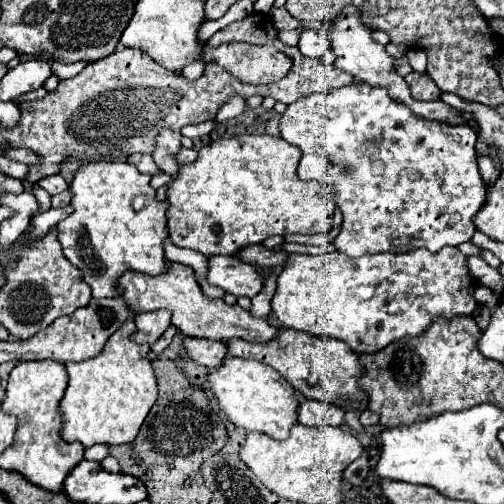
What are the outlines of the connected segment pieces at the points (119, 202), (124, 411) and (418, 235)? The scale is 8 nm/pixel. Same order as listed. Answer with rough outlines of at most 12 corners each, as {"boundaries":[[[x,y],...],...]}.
{"boundaries":[[[129,163],[71,181],[63,255],[93,297],[161,275],[167,201]],[[119,329],[65,363],[63,439],[131,443],[159,397],[149,345]],[[365,83],[287,105],[349,257],[437,253],[485,203],[469,125]]]}

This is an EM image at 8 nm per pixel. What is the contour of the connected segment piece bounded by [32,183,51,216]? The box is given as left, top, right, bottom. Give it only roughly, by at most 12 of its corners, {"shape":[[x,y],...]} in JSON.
{"shape":[[35,183],[32,193],[41,207],[33,216],[51,207],[51,196]]}

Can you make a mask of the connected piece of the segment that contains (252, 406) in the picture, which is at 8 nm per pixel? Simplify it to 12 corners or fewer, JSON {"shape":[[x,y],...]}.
{"shape":[[227,357],[209,383],[237,427],[281,441],[299,393],[259,361]]}

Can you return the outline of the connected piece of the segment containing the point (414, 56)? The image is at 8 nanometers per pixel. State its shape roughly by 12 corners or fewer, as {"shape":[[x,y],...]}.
{"shape":[[409,49],[405,57],[413,71],[425,73],[427,55],[421,49]]}

